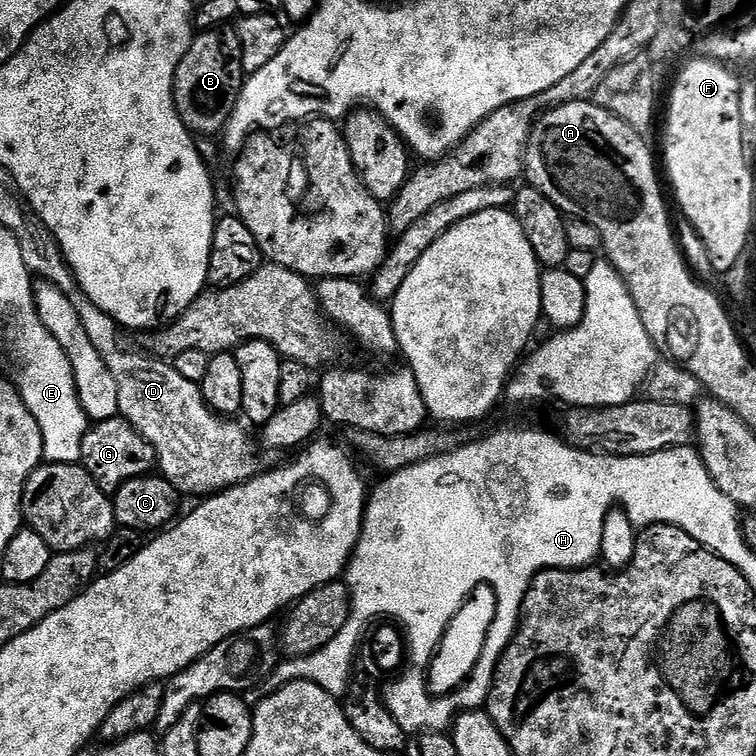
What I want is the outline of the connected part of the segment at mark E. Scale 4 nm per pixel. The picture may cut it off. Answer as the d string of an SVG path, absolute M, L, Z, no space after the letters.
M37 320L16 325L8 336L10 354L18 368L17 391L42 430L44 460L52 464L81 461L81 444L90 421L76 390L73 367L57 340Z

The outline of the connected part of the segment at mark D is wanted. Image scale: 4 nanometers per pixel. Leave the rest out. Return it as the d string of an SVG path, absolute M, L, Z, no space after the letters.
M128 356L124 360L124 368L128 372L122 372L122 370L116 372L116 381L118 382L118 406L120 407L119 415L123 417L123 419L131 422L138 430L138 434L142 434L142 438L146 438L146 442L150 442L150 446L156 451L156 464L165 480L168 480L182 494L188 495L189 492L192 496L200 496L196 498L204 498L209 494L222 492L225 488L234 488L238 484L244 484L248 480L253 480L253 478L260 475L261 472L267 472L273 467L274 461L272 461L270 457L259 456L259 454L256 453L256 448L252 445L251 438L244 433L245 425L243 423L240 423L241 425L235 424L235 422L232 421L235 419L225 418L223 415L213 412L212 409L205 404L204 393L201 385L197 383L197 381L195 384L190 377L183 376L178 369L171 368L171 366L168 365L171 363L165 362L163 359L147 359L148 360L143 360L140 356Z

